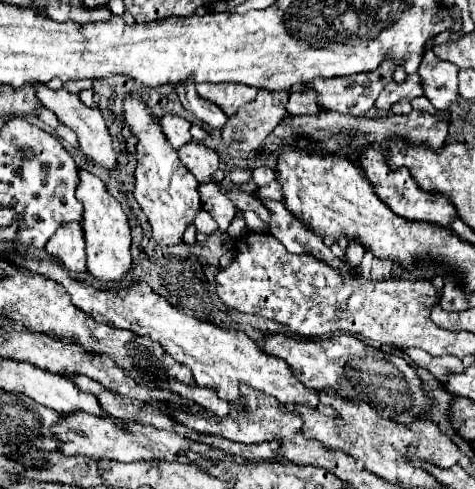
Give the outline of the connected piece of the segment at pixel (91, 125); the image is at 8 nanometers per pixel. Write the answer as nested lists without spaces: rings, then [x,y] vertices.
[[[37,85],[37,97],[39,101],[51,109],[59,121],[63,121],[67,127],[71,127],[77,137],[79,137],[79,143],[81,143],[81,151],[93,159],[95,163],[99,163],[101,167],[105,169],[115,169],[117,167],[117,153],[113,149],[113,141],[111,141],[111,135],[109,135],[109,129],[105,125],[105,119],[103,119],[103,113],[99,109],[93,109],[93,107],[87,107],[77,95],[73,93],[67,93],[65,89],[59,89],[59,91],[51,91],[47,89],[45,85]]]

